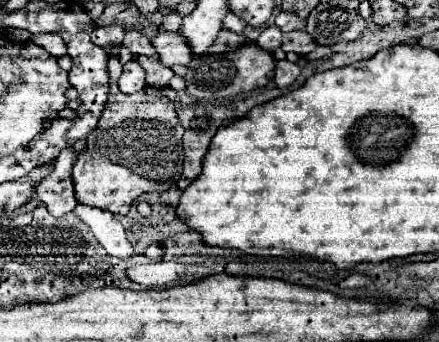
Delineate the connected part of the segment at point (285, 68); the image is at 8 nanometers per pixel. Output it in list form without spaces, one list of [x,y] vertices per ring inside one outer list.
[[[288,59],[276,61],[274,81],[276,81],[278,87],[286,87],[286,85],[294,83],[298,75],[300,75],[300,65],[298,65],[298,63],[292,63],[292,61],[288,61]]]

